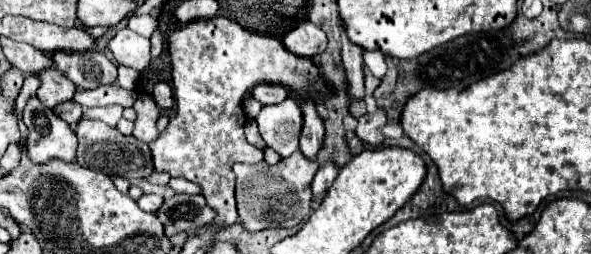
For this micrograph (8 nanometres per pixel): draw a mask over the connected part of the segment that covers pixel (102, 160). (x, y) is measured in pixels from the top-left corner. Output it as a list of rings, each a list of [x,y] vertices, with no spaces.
[[[81,119],[77,123],[77,137],[79,137],[79,147],[77,147],[77,163],[89,169],[97,169],[103,171],[105,175],[119,175],[125,179],[143,179],[153,171],[153,163],[151,163],[151,153],[149,153],[149,145],[135,139],[133,135],[125,137],[121,135],[117,129],[109,127],[103,121],[89,121],[89,119]]]

